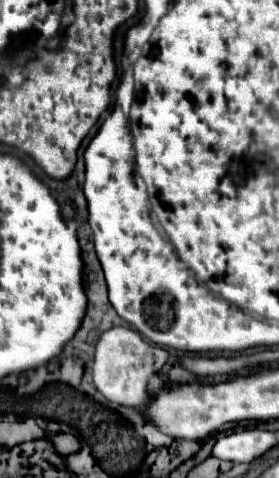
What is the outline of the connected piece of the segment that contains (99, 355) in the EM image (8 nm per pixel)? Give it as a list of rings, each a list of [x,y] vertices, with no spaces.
[[[118,326],[104,332],[96,344],[92,366],[92,379],[96,388],[110,400],[122,406],[142,406],[146,402],[146,382],[168,362],[170,354],[164,348],[152,346],[142,340],[136,330]]]

